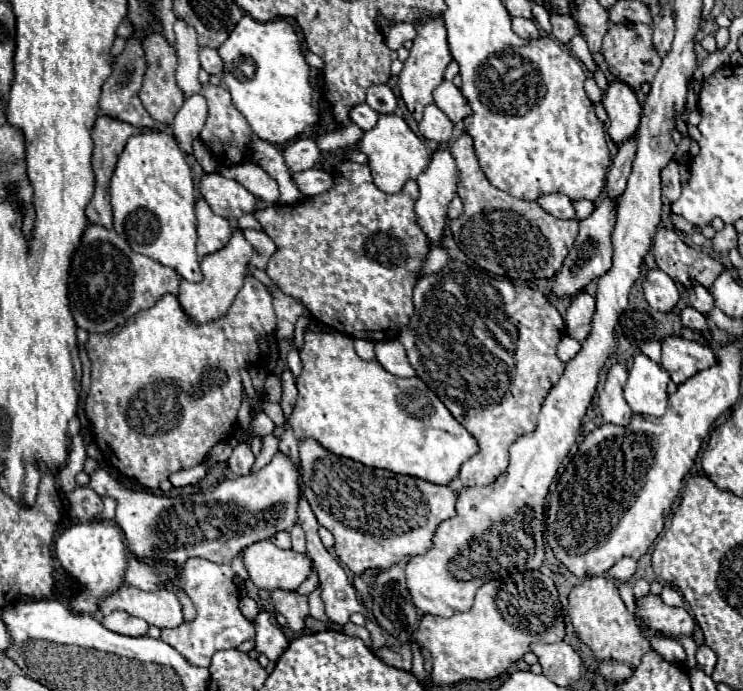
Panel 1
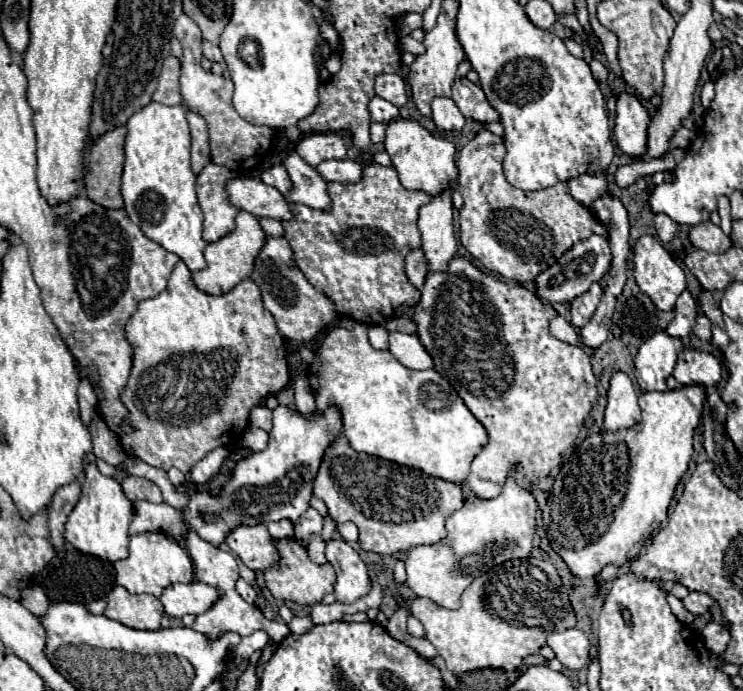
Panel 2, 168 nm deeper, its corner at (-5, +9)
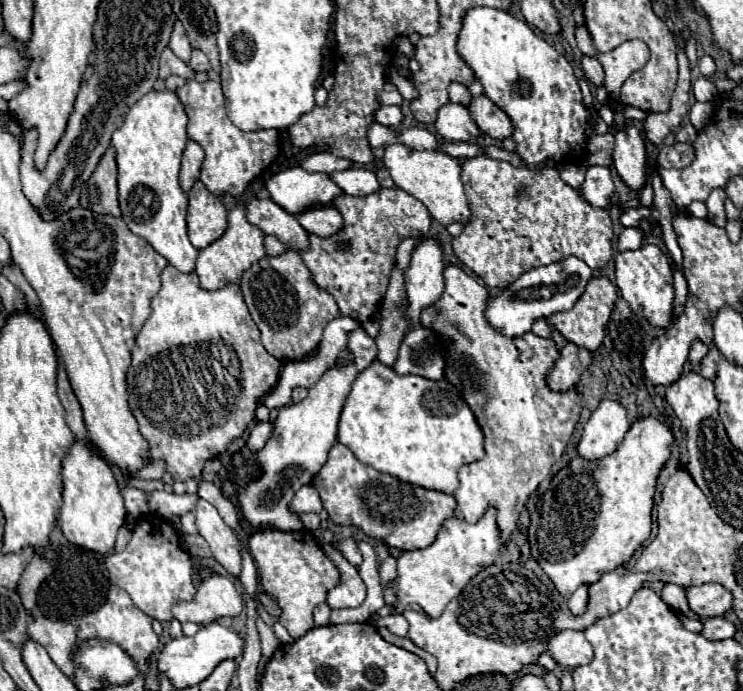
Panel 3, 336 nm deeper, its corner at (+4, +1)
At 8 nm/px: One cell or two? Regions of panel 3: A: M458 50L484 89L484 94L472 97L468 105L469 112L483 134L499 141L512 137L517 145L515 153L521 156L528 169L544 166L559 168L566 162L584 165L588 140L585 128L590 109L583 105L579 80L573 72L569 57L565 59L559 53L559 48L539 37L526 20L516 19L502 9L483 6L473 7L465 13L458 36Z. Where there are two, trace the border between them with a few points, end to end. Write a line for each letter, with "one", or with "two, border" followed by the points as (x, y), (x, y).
A: two, border (484, 95), (490, 98), (510, 119), (514, 126), (512, 136)

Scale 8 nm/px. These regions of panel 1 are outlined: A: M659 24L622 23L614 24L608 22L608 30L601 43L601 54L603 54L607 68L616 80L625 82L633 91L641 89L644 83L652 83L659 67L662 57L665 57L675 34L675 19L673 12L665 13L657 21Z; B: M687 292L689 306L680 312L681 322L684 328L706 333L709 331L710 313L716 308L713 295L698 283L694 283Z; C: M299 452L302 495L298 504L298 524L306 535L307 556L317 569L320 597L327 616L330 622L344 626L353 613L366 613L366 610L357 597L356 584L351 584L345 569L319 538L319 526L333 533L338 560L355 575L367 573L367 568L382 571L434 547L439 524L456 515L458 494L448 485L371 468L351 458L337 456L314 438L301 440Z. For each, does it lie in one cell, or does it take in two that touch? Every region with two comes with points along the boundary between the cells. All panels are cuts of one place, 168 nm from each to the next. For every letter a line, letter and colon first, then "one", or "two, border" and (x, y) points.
A: two, border (653, 24), (651, 41), (655, 51), (661, 57)
B: two, border (689, 305), (694, 307), (708, 321)
C: two, border (302, 495), (312, 510), (320, 525)

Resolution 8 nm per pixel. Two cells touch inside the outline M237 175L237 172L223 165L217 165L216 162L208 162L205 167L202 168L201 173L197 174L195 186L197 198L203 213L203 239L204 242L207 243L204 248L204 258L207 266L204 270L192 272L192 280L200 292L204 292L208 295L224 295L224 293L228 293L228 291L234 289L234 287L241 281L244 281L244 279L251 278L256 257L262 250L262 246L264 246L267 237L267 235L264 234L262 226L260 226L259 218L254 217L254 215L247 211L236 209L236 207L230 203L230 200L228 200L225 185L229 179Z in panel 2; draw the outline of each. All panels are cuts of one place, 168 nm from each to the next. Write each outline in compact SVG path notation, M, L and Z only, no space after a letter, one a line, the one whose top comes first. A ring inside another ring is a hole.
M208 162L197 174L196 193L203 213L203 239L205 243L219 241L235 229L235 217L239 212L225 192L225 185L237 172Z
M239 210L232 233L228 233L219 241L206 244L204 258L207 266L204 270L192 272L192 280L196 288L208 295L220 296L234 289L244 279L251 278L256 257L262 250L266 237L259 218L247 211Z

